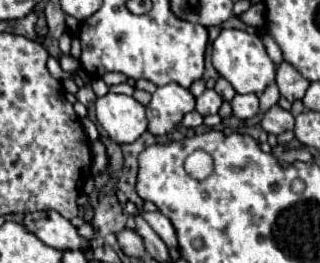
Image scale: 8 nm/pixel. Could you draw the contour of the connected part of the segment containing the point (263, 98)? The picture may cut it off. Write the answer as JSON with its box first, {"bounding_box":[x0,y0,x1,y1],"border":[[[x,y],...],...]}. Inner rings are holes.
{"bounding_box":[255,84,279,122],"border":[[[271,84],[261,96],[259,96],[259,104],[261,104],[261,110],[259,110],[259,114],[255,116],[259,122],[261,122],[261,118],[263,118],[263,114],[271,108],[271,106],[275,106],[277,104],[277,100],[279,100],[279,90],[277,90],[277,84]]]}

